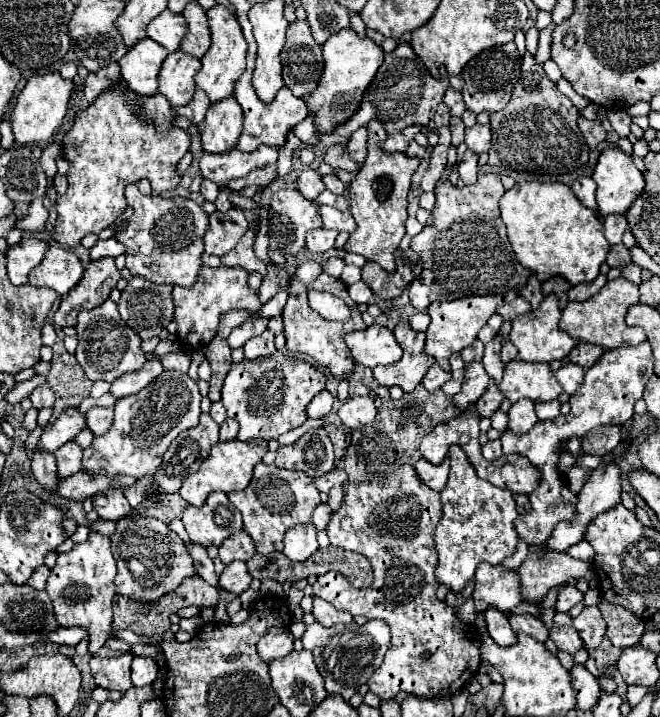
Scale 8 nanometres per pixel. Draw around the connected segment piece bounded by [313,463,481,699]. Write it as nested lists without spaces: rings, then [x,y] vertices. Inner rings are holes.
[[[407,463],[397,467],[395,471],[391,471],[387,477],[379,481],[363,481],[363,483],[345,481],[343,487],[345,487],[345,499],[341,509],[331,515],[331,521],[327,525],[327,535],[331,539],[331,545],[363,553],[371,561],[375,579],[371,587],[355,589],[345,575],[329,571],[317,577],[317,581],[313,583],[313,593],[333,603],[339,611],[349,611],[351,615],[365,615],[367,619],[383,619],[389,623],[391,647],[385,653],[381,667],[367,681],[369,689],[381,699],[393,699],[399,691],[415,693],[419,697],[445,697],[461,691],[479,671],[481,641],[473,625],[459,621],[455,609],[435,597],[439,583],[435,579],[437,551],[435,551],[433,535],[435,535],[435,525],[441,519],[439,491],[429,489],[419,479],[413,465]],[[423,651],[431,653],[429,661],[421,659]]]

